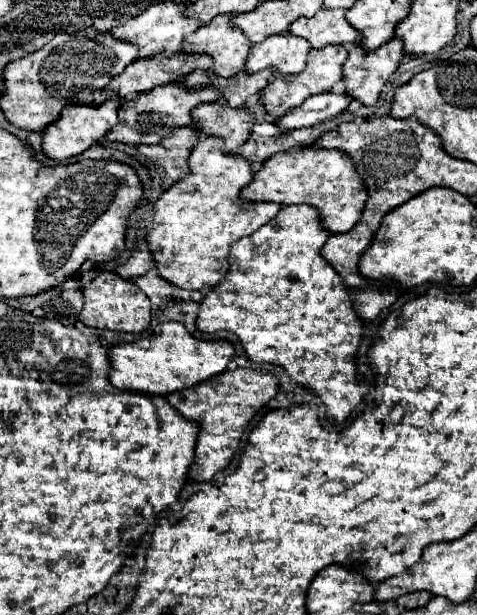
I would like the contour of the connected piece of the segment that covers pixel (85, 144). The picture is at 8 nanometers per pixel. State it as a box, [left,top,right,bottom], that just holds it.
[42,99,120,161]

